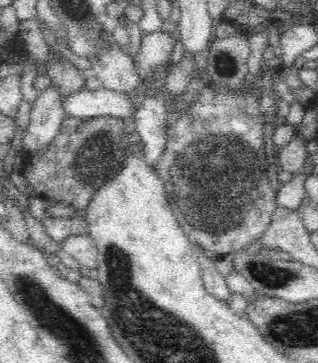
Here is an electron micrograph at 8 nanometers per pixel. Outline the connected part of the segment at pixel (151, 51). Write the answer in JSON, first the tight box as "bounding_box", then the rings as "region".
{"bounding_box":[135,30,174,80],"region":[[[161,30],[152,33],[146,33],[142,40],[140,56],[136,58],[135,64],[138,75],[142,80],[149,74],[149,69],[153,65],[166,65],[169,58],[169,51],[173,48],[174,41]]]}

